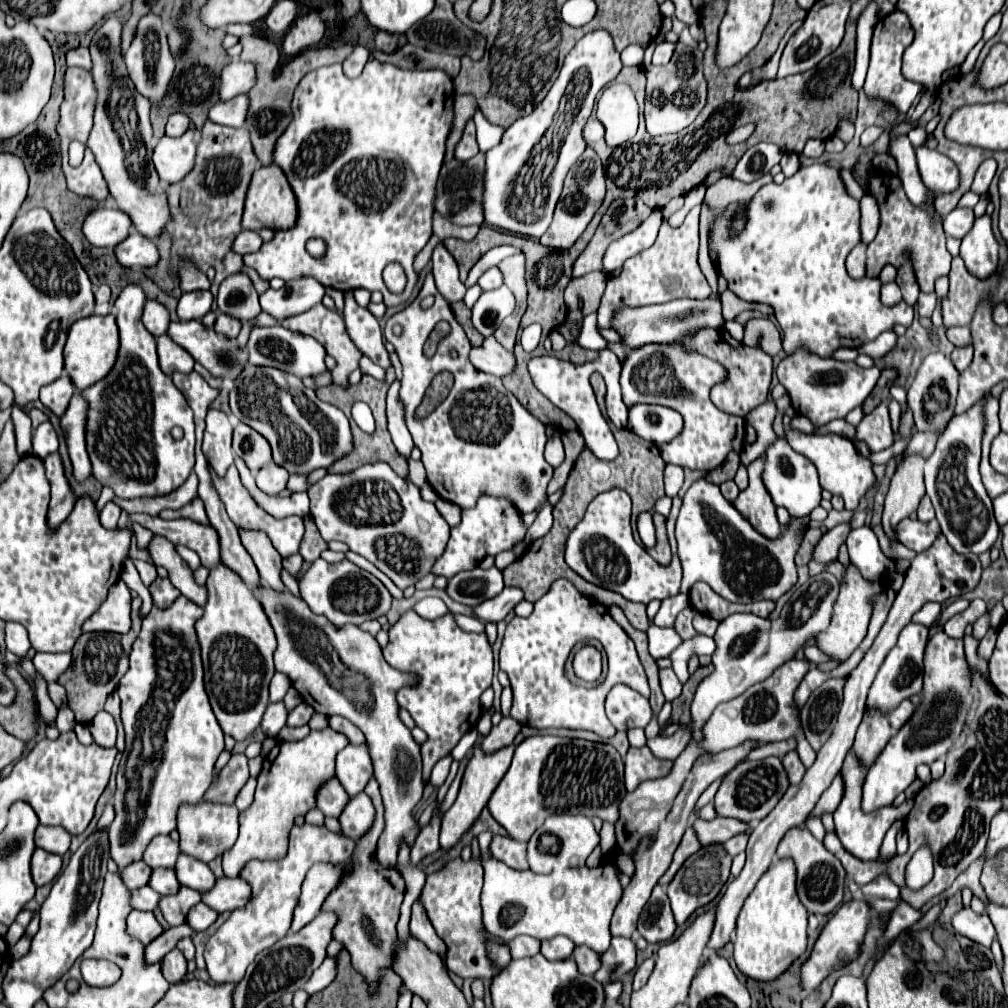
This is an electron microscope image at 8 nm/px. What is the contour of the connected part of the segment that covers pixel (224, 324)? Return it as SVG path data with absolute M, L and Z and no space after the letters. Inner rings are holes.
M221 312L221 314L217 316L215 328L217 328L217 332L221 332L221 334L225 334L225 336L235 338L235 336L239 334L239 330L241 330L241 320L237 320L237 318Z

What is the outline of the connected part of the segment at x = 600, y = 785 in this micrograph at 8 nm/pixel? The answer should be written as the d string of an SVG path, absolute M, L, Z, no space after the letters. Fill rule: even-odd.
M529 736L525 738L513 754L513 762L495 788L489 800L491 816L507 830L513 840L527 842L529 836L543 824L551 812L557 814L583 814L587 818L601 818L603 822L615 824L619 820L619 804L625 798L625 782L623 782L623 758L611 744L603 742L587 742L559 736Z

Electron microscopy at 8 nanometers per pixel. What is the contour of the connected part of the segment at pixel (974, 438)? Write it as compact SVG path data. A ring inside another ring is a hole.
M981 396L967 412L953 416L949 428L939 436L935 452L925 462L927 496L933 502L943 536L947 540L953 540L953 550L959 554L981 554L985 550L991 550L999 534L991 498L987 496L979 476L981 440L985 432L985 400L987 398Z

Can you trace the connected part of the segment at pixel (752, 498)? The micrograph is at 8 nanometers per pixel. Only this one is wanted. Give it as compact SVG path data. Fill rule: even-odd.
M761 454L757 460L749 464L749 486L739 492L737 500L733 502L737 510L741 510L747 520L765 536L777 536L781 532L781 526L775 516L775 504L765 490L763 484L763 466L765 466L765 454Z

